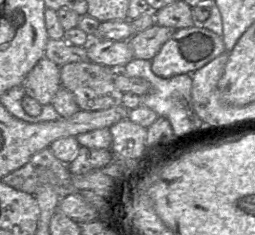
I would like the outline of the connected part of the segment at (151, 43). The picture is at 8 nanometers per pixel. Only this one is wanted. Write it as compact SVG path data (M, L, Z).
M154 24L128 40L134 59L151 61L176 30Z

